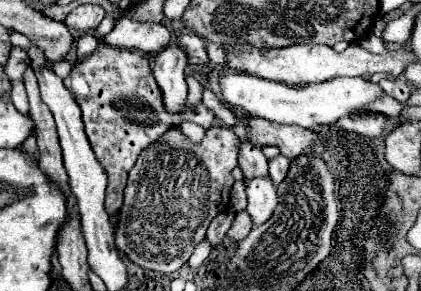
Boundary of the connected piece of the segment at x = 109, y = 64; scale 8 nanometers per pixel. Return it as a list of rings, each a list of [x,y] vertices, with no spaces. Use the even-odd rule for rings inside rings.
[[[100,45],[90,57],[76,63],[70,75],[64,79],[64,85],[76,95],[76,101],[80,103],[82,109],[82,119],[92,151],[96,159],[102,163],[102,167],[106,169],[108,215],[116,215],[118,209],[122,207],[128,171],[134,167],[142,149],[146,149],[162,133],[182,125],[184,121],[192,121],[202,125],[204,129],[210,129],[216,117],[214,111],[208,109],[202,101],[196,105],[186,103],[178,115],[168,113],[162,99],[162,91],[158,83],[154,83],[154,75],[148,61],[140,53],[120,51],[114,47]]]

